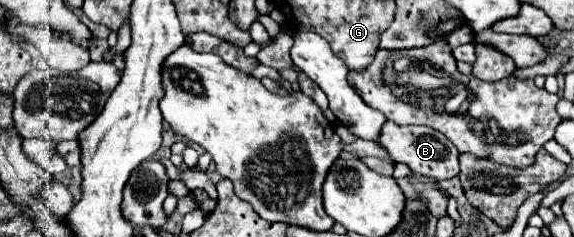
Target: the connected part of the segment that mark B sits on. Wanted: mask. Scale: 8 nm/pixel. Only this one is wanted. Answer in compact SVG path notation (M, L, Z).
M389 120L381 132L381 144L385 146L385 150L391 154L391 158L395 162L407 164L415 174L435 178L437 182L455 178L459 174L457 148L453 148L453 144L441 132L437 132L429 126L399 126Z

